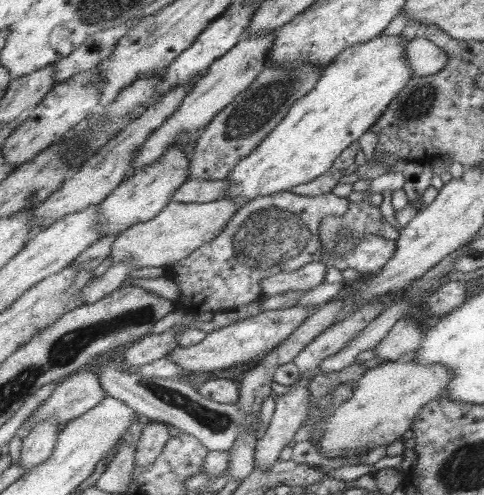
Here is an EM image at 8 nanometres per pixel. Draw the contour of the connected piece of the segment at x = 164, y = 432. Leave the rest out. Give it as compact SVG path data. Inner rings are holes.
M146 420L146 426L135 446L135 464L139 467L152 464L171 435L171 428L165 423Z

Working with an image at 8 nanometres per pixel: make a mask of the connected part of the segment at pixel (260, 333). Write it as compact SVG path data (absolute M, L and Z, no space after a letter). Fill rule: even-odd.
M296 305L285 309L267 310L251 318L236 321L214 332L206 333L204 341L188 347L178 346L166 356L179 364L183 370L198 370L198 372L230 369L237 364L242 364L242 362L247 363L258 357L264 358L273 349L276 350L282 341L293 335L293 332L316 307L299 307Z

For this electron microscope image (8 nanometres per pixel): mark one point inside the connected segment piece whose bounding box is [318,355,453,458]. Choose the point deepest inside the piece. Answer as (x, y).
(387, 398)

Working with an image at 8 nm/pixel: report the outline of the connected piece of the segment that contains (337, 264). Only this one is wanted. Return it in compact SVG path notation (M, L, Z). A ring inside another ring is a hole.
M364 235L358 245L354 245L354 251L346 257L330 257L330 266L344 271L352 268L361 273L364 278L378 275L384 265L394 255L395 242L375 235Z

